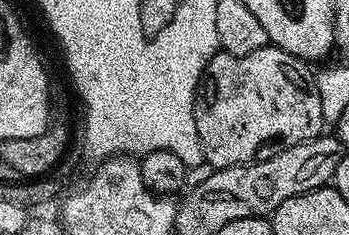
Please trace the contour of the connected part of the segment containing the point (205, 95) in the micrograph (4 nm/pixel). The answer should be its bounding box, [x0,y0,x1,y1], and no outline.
[196,44,326,170]

